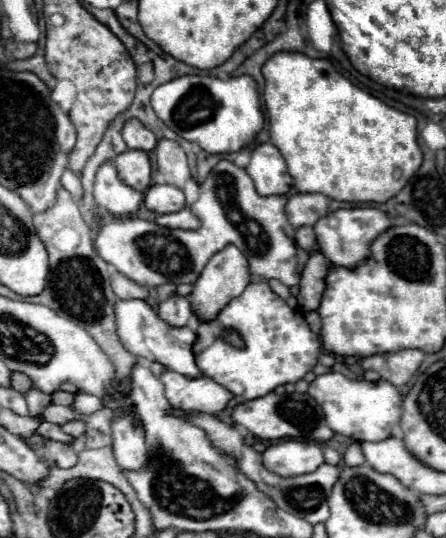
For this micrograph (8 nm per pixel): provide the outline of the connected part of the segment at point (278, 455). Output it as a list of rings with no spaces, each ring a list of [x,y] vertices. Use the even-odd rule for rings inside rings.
[[[282,440],[264,450],[264,464],[280,476],[300,476],[314,472],[324,464],[324,452],[318,442]]]

